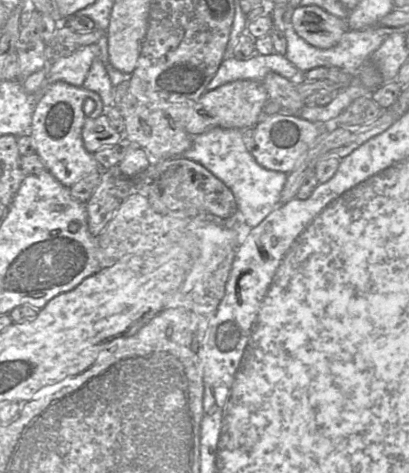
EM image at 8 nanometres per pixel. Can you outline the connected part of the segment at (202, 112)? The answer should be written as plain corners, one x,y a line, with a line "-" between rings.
237,80
206,91
195,103
192,117
187,124
188,134
196,137
215,127
253,128
261,119
268,99
267,91
260,81

